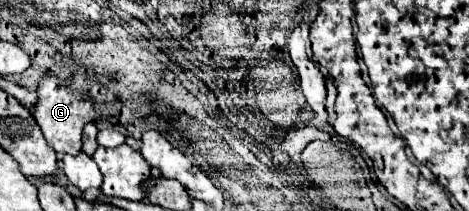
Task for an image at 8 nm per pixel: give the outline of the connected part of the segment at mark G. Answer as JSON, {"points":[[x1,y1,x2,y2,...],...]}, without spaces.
{"points":[[46,77,40,81,38,85,38,105,32,111,34,119,38,121,48,145,56,151,56,153,70,153,70,155,78,155,82,149,82,129,88,121,96,121,98,113,92,107,90,101,86,101,84,97,80,97,78,93,74,93,68,83,56,79,56,77]]}

